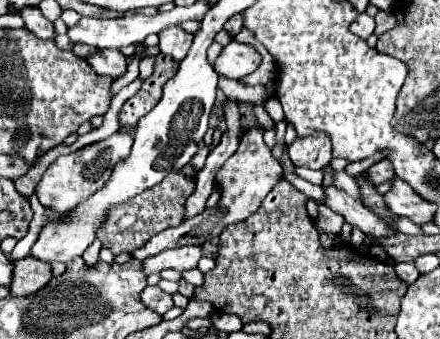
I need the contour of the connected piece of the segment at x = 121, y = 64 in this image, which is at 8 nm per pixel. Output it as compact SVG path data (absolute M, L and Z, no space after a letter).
M103 49L87 55L87 63L95 69L99 75L109 75L113 79L121 77L127 69L127 59L121 51L115 49Z

